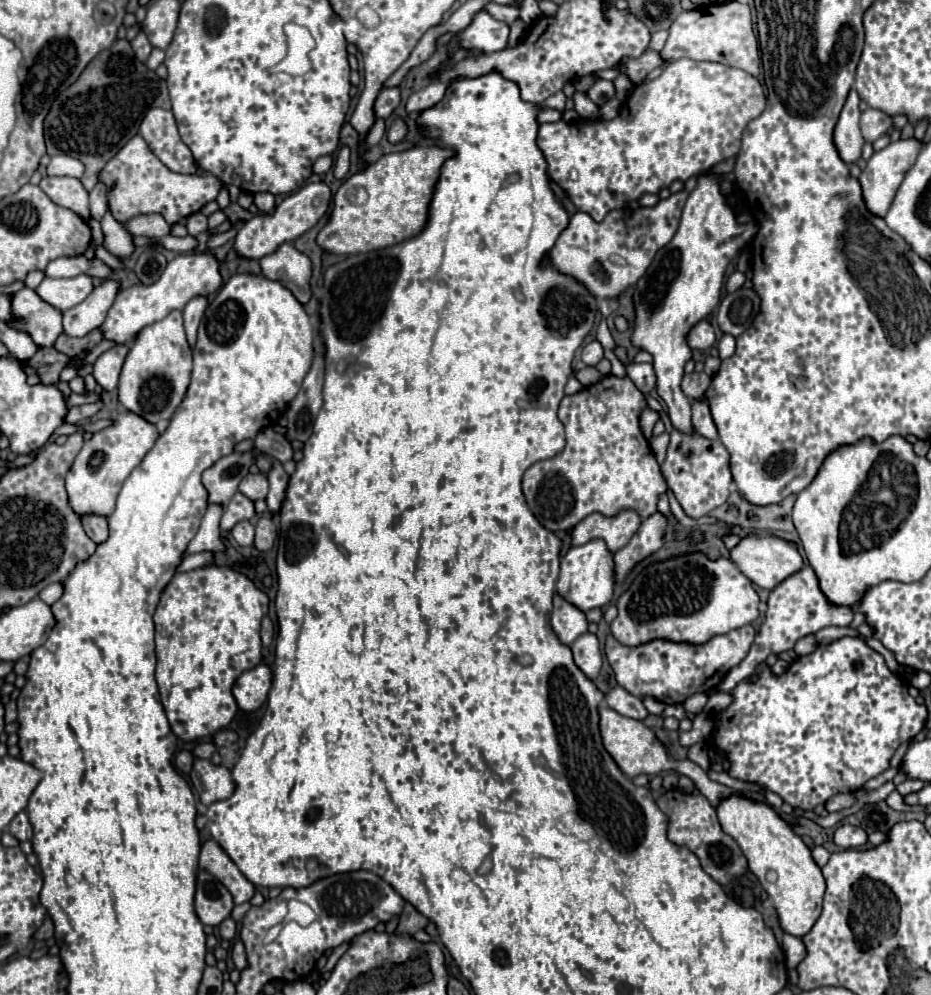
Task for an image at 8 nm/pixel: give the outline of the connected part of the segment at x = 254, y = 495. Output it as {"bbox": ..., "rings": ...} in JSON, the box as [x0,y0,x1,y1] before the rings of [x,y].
{"bbox":[239,473,269,501],"rings":[[[247,473],[241,483],[239,483],[239,491],[243,495],[247,495],[251,501],[257,499],[265,499],[267,491],[269,491],[269,481],[265,473]]]}

